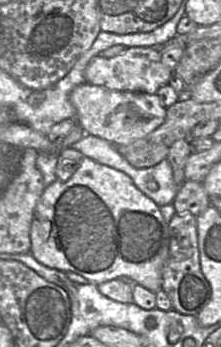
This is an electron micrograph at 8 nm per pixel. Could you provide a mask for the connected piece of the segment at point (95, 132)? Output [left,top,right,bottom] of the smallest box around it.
[70,83,166,146]

